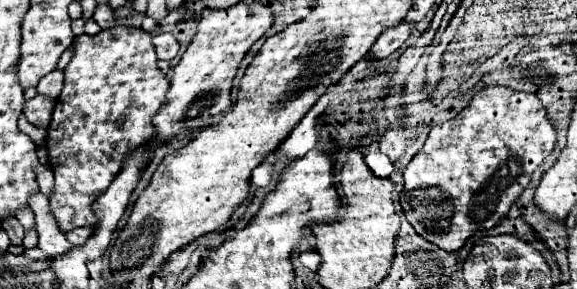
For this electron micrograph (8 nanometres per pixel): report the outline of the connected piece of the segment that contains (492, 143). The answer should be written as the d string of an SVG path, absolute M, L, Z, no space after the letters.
M485 87L455 119L433 127L425 145L403 169L405 189L401 193L401 207L407 221L421 237L433 241L439 249L461 249L475 231L495 227L499 219L509 213L511 203L529 185L533 171L551 153L553 145L555 127L535 93L513 91L509 87Z

